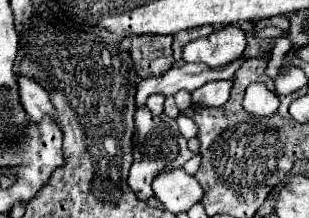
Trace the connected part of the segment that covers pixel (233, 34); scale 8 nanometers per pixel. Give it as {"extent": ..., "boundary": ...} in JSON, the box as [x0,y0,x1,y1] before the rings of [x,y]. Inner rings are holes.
{"extent":[183,27,245,67],"boundary":[[[223,27],[209,37],[189,41],[183,47],[183,59],[189,63],[205,63],[209,67],[223,67],[243,57],[245,33],[235,27]]]}

